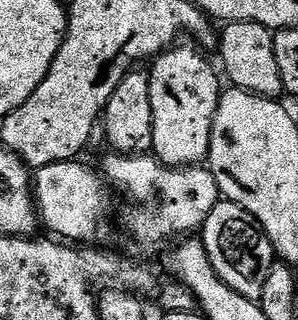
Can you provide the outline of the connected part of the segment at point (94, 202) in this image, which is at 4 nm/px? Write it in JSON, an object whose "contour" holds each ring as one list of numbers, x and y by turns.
{"contour":[[80,160,60,161,51,163,47,167,36,170,35,191,37,194,38,212,41,214,42,224,49,227,50,231,58,238,69,243,97,243,109,233,109,216,113,213,113,203,109,195,110,188,100,172,88,169,85,165,80,165]]}

